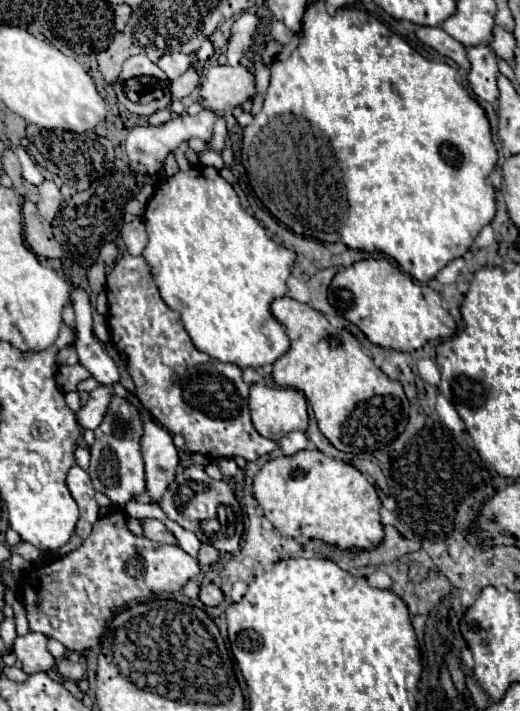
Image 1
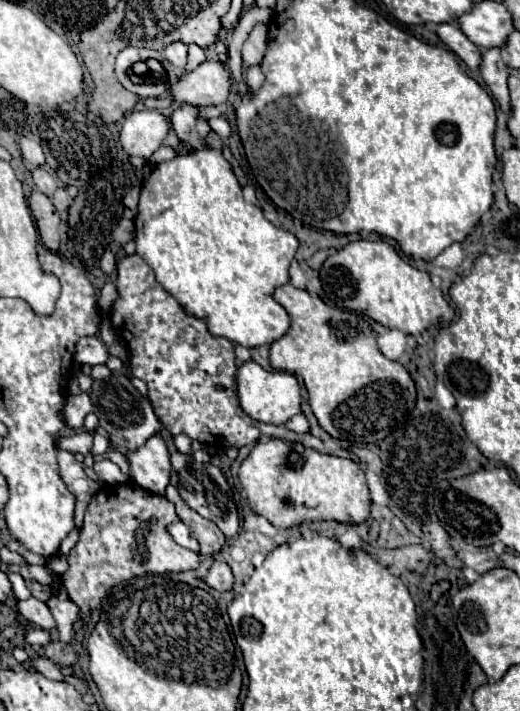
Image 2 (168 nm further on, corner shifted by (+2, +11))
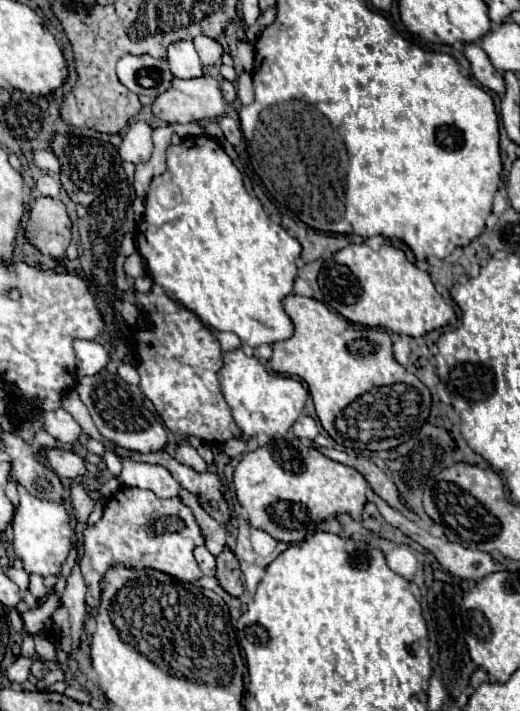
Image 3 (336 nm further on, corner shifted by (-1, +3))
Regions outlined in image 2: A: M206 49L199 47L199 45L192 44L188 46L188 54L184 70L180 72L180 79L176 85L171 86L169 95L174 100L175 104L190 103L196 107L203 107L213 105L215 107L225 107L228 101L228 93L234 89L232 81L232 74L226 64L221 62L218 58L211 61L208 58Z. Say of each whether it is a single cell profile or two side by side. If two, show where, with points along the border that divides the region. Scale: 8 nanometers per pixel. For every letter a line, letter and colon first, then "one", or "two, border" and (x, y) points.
A: two, border (208, 58), (194, 68), (181, 76)

